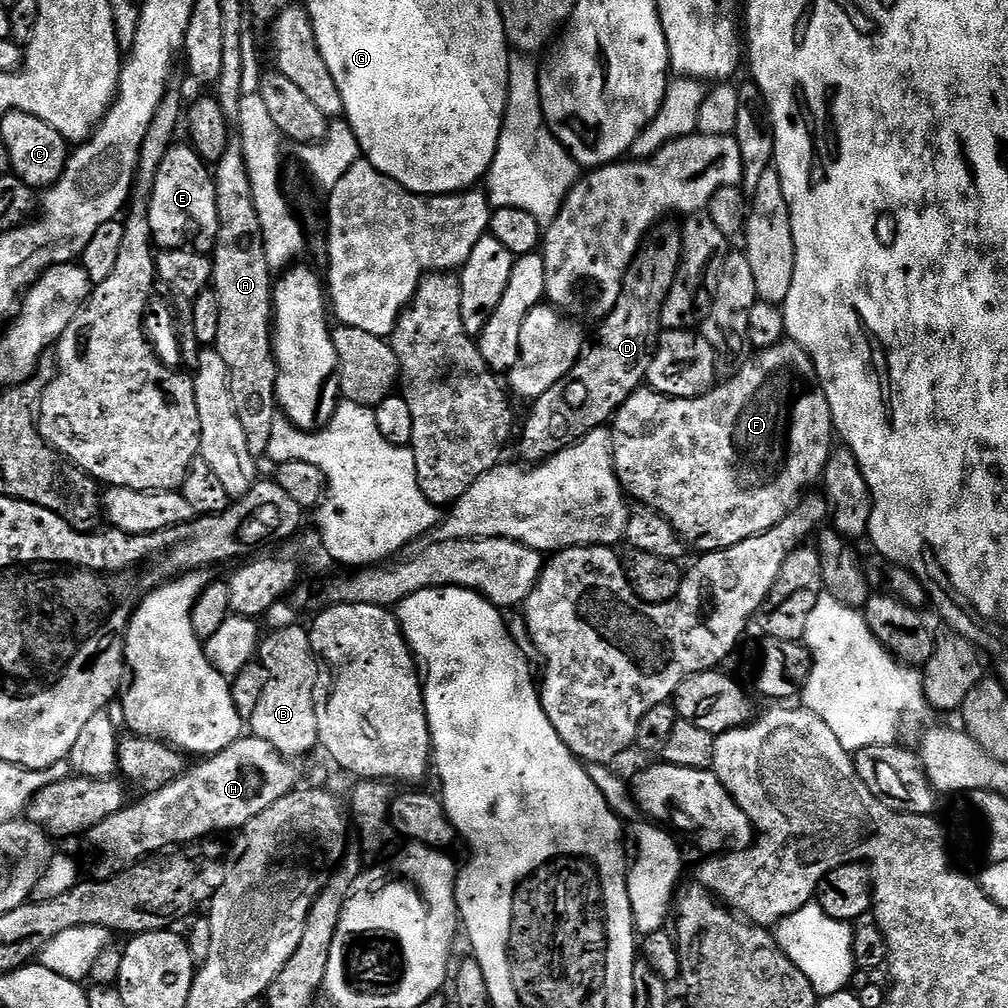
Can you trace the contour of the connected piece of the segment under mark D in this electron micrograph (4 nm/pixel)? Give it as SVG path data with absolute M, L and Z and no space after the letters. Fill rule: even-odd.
M661 223L640 243L636 256L626 270L626 278L622 282L622 294L618 294L618 302L612 313L599 325L600 333L596 336L596 345L593 348L591 345L576 361L576 365L558 382L554 382L550 390L546 390L546 394L531 401L529 408L532 409L524 420L524 433L520 436L521 461L534 465L541 460L548 460L554 454L586 438L595 428L605 427L626 402L626 398L630 398L630 394L637 392L647 381L648 367L662 335L660 327L662 302L666 302L666 294L670 294L670 286L674 286L674 278L678 274L684 249L680 228L668 223Z

